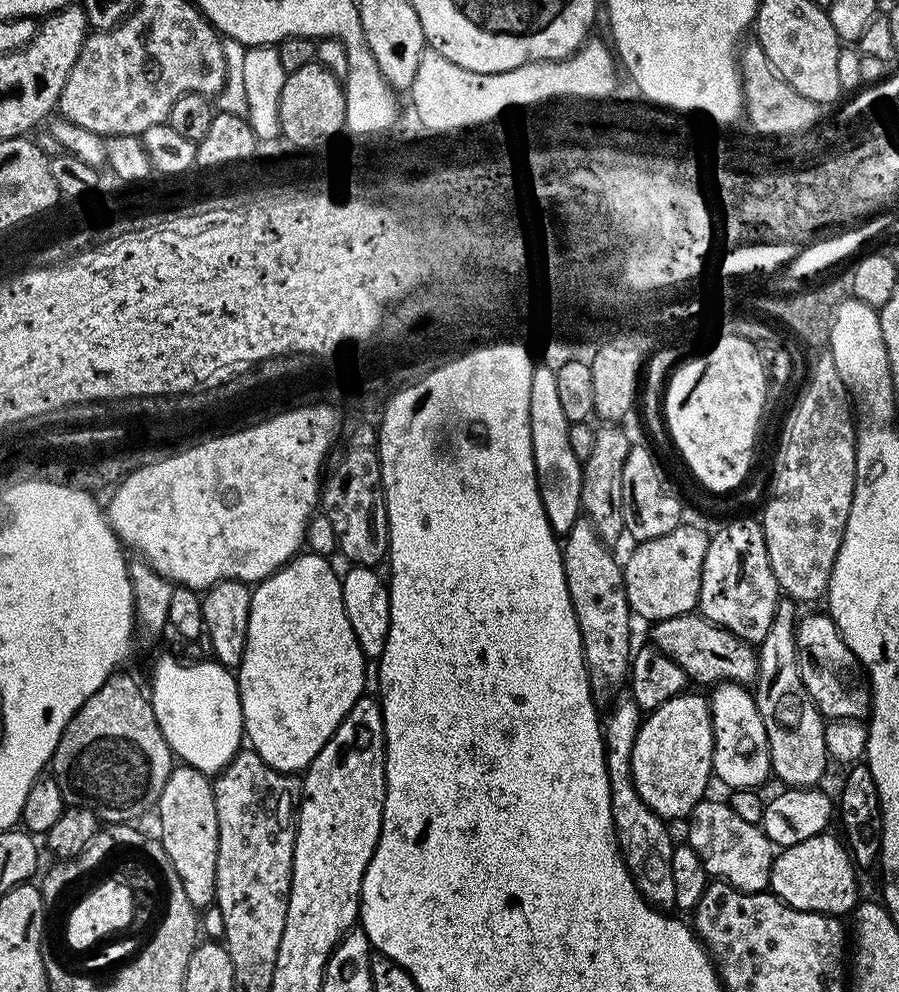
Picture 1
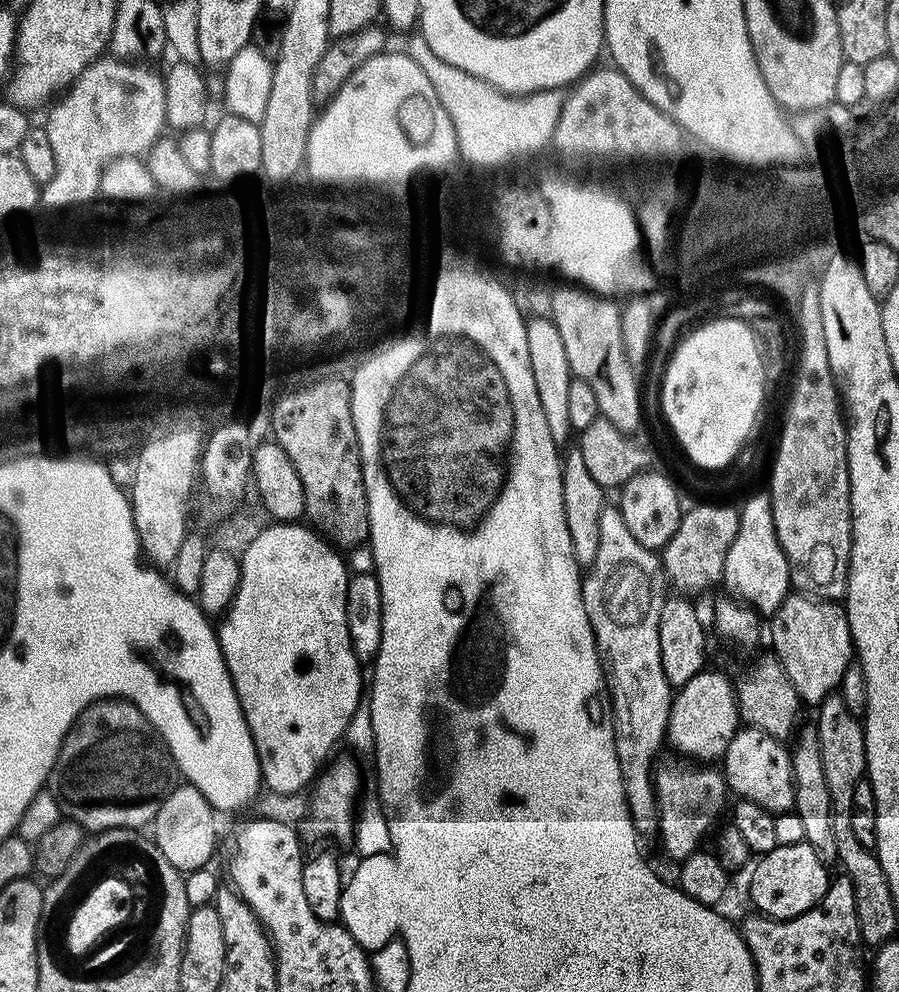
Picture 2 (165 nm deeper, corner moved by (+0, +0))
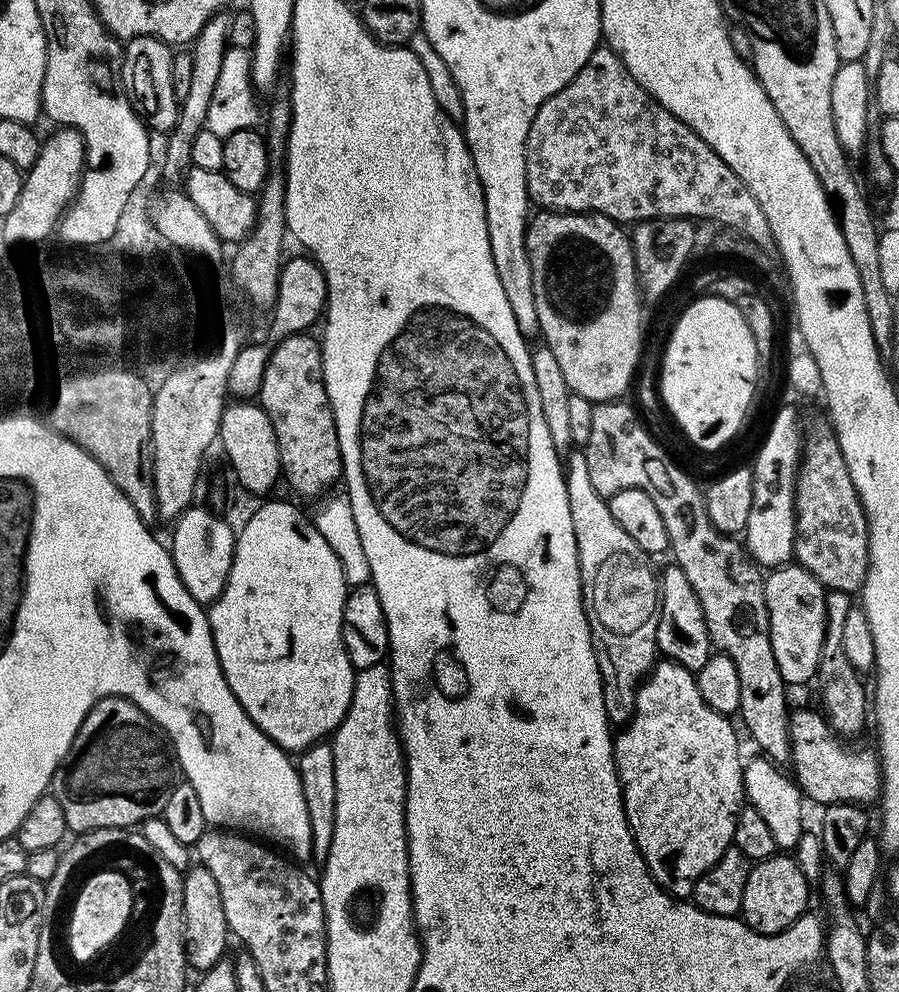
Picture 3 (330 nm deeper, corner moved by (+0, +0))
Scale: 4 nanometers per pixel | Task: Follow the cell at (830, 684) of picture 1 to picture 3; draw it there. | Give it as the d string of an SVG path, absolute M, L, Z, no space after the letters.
M789 562L773 568L765 575L764 593L766 594L766 610L770 618L770 646L774 646L774 662L778 662L778 670L782 674L785 685L804 684L820 671L820 655L824 645L824 636L828 632L828 607L824 601L826 589L823 584L810 574L802 565Z

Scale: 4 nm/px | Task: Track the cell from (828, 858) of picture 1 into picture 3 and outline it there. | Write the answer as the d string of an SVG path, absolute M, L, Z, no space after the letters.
M777 854L769 860L755 861L750 878L746 878L746 891L742 893L740 911L744 923L767 936L786 930L798 917L809 911L808 888L810 881L803 876L791 855Z

